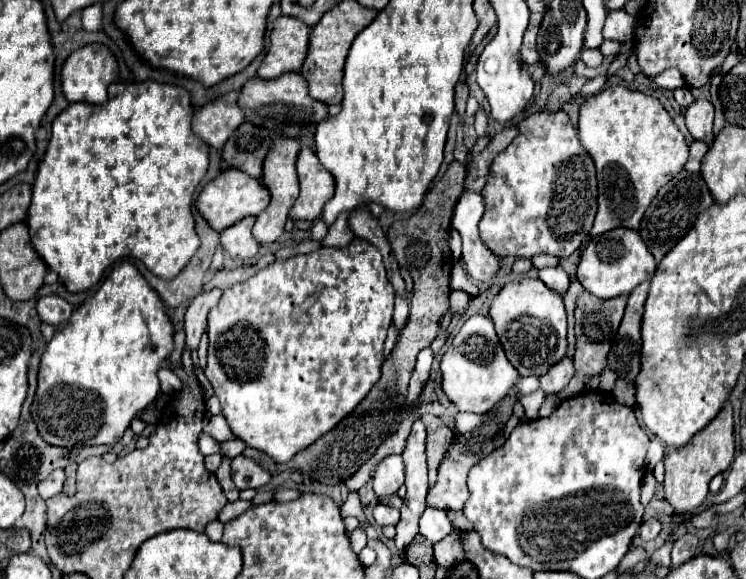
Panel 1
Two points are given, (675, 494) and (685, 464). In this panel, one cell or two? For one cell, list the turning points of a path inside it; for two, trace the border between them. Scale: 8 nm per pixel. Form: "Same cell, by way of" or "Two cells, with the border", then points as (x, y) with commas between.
Same cell, by way of (677, 478)

